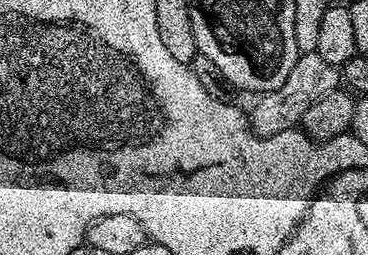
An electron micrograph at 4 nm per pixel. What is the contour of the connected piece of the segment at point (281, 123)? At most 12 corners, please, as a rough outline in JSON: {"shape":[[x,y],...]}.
{"shape":[[316,51],[250,108],[252,131],[296,128],[341,87],[341,69]]}

